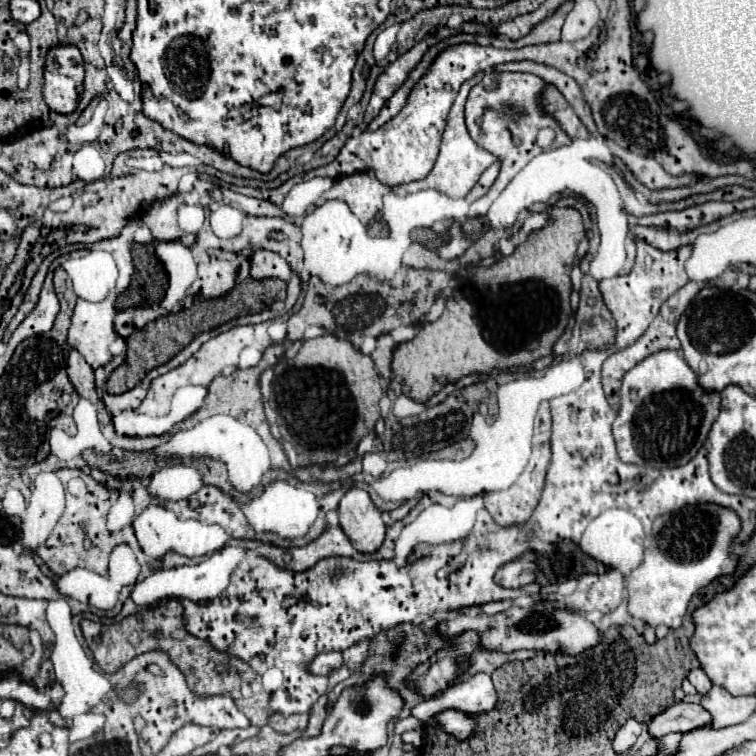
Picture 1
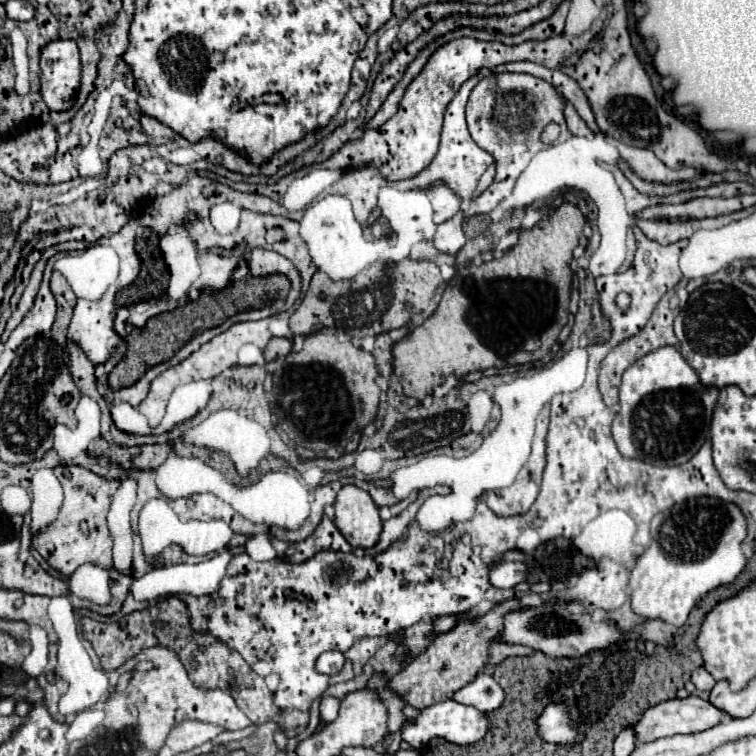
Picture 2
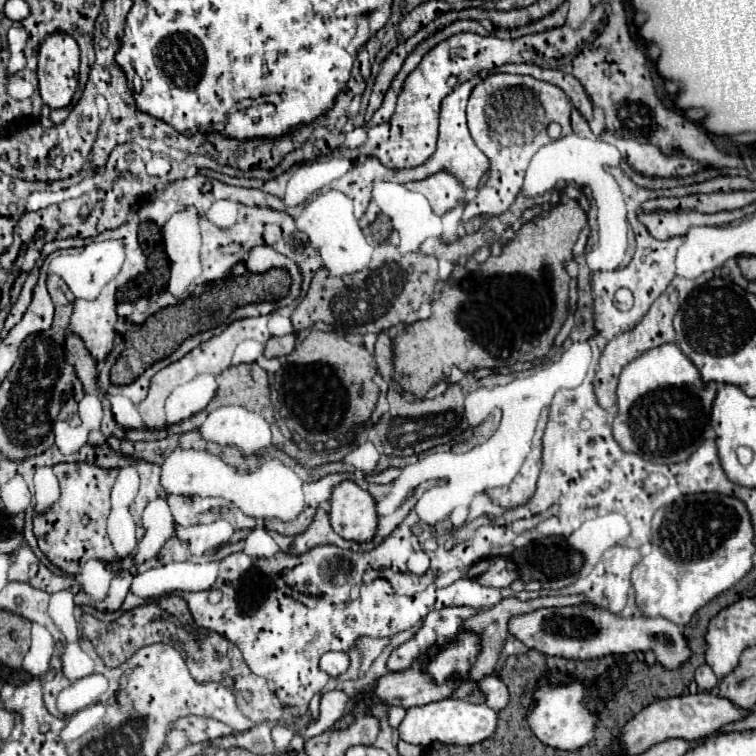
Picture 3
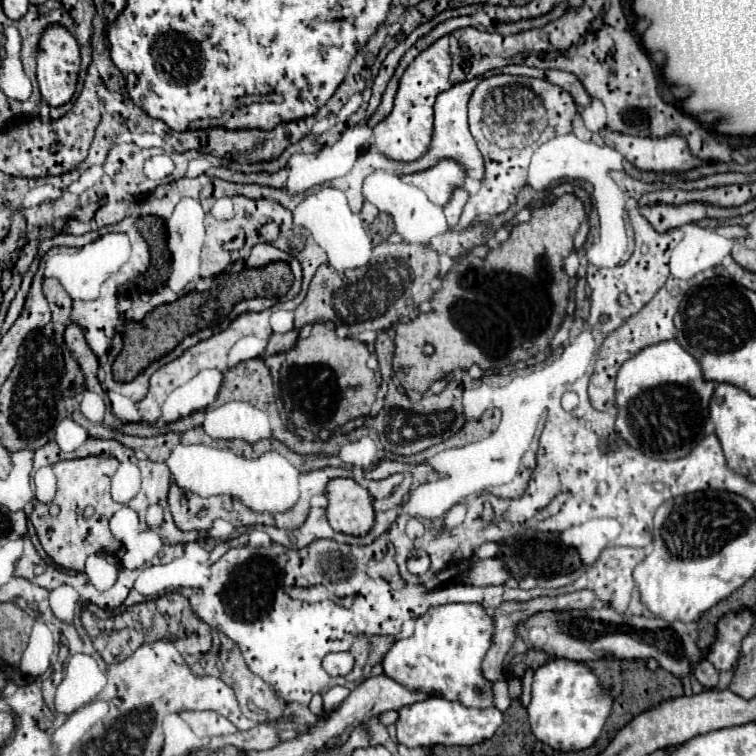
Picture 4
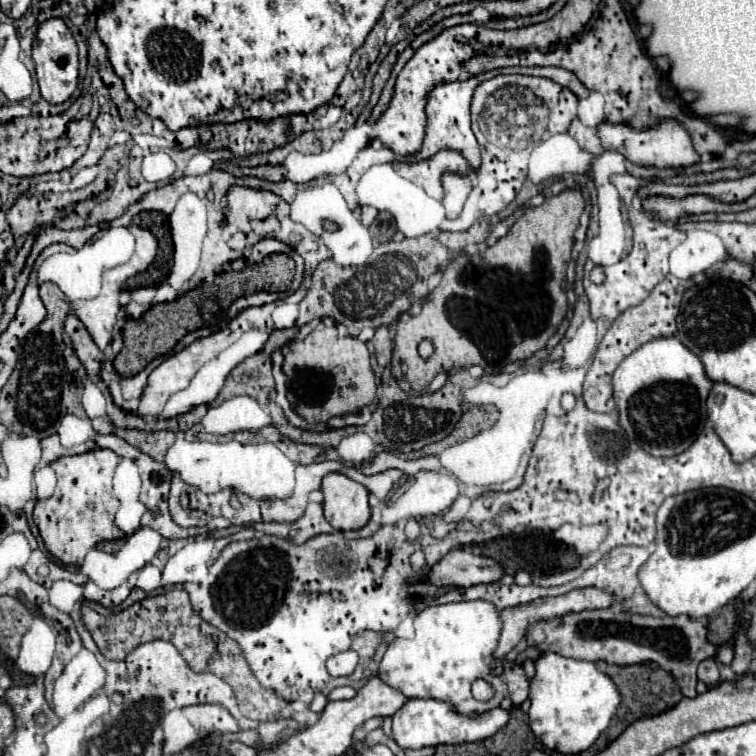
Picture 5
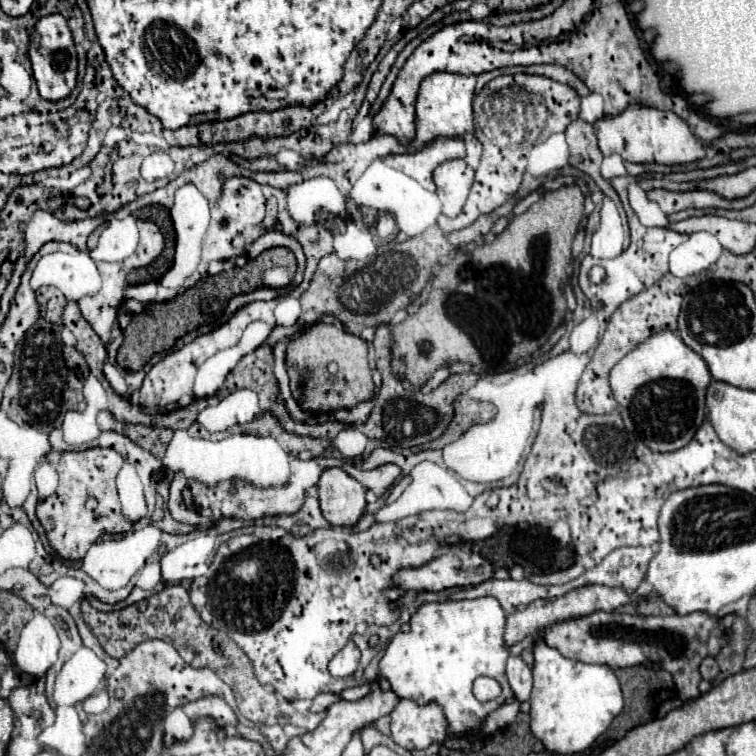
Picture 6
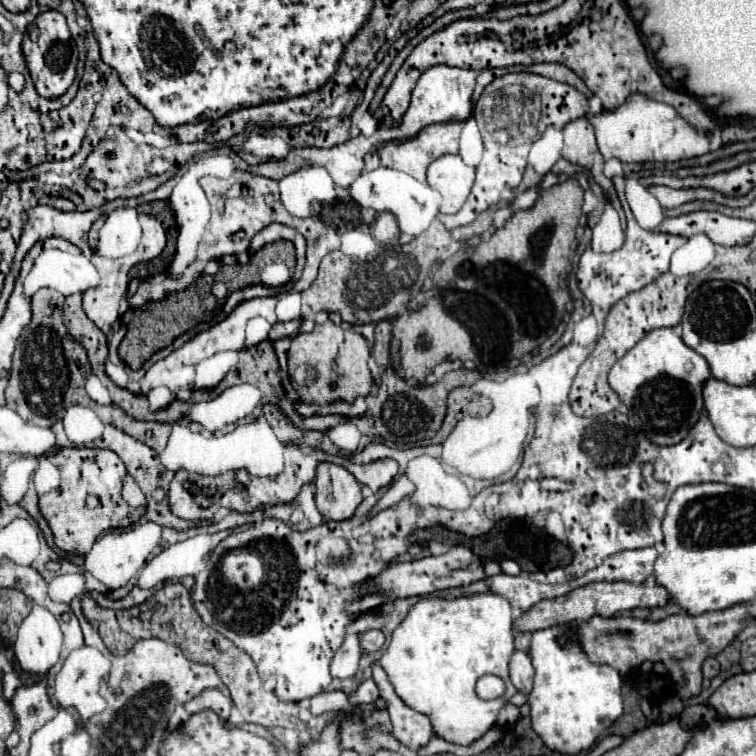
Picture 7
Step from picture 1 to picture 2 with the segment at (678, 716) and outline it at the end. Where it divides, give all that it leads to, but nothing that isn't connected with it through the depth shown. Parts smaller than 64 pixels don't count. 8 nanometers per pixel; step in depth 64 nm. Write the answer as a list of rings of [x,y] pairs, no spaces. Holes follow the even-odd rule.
[[[688,696],[684,700],[676,698],[676,700],[660,702],[654,708],[648,708],[644,712],[642,720],[634,724],[634,730],[636,730],[638,742],[644,744],[644,742],[652,742],[652,740],[658,740],[658,738],[664,738],[664,736],[702,732],[702,730],[708,730],[708,728],[720,724],[724,718],[728,718],[728,716],[724,712],[720,712],[718,708],[714,708],[708,700],[702,700],[702,698],[696,698],[696,696]]]

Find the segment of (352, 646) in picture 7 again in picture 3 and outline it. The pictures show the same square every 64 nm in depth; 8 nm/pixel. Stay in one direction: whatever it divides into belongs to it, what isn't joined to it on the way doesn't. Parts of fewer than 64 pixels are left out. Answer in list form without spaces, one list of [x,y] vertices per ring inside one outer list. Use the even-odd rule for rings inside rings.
[[[326,652],[322,658],[320,658],[320,668],[330,674],[332,678],[340,676],[342,672],[348,670],[348,654],[346,652]]]

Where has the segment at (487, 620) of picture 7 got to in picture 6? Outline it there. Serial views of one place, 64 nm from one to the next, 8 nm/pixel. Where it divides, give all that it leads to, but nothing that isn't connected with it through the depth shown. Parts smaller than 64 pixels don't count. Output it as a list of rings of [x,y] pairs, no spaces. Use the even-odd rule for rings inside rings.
[[[484,596],[458,602],[422,604],[410,618],[410,632],[394,634],[382,660],[380,674],[400,696],[418,704],[436,702],[444,708],[452,732],[464,732],[484,722],[484,718],[512,698],[506,680],[506,660],[510,656],[504,644],[506,612],[496,598]],[[478,676],[490,676],[500,682],[502,694],[496,700],[480,702],[472,694],[472,682]]]

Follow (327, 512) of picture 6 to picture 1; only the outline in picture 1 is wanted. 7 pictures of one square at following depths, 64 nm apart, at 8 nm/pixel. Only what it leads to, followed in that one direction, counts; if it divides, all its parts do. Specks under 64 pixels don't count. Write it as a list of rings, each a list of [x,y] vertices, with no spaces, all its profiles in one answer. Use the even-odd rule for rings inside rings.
[[[352,488],[338,506],[340,528],[348,534],[352,546],[362,554],[376,552],[386,536],[382,512],[372,504],[366,490]]]

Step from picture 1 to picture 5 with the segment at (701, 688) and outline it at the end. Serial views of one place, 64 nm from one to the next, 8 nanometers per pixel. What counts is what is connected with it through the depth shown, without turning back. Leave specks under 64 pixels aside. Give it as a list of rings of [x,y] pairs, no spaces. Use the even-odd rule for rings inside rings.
[[[706,658],[704,662],[700,662],[700,666],[698,666],[698,680],[702,680],[708,688],[712,688],[712,686],[716,686],[720,682],[718,666],[716,666],[714,658]]]

